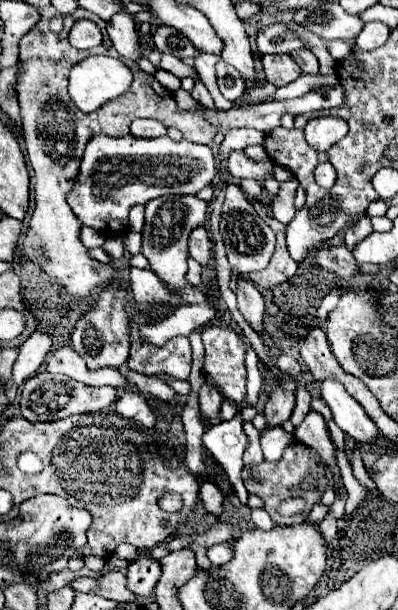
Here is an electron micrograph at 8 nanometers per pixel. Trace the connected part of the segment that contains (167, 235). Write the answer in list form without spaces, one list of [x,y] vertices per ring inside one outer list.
[[[167,195],[151,199],[145,205],[145,227],[143,227],[143,249],[141,253],[149,259],[151,269],[167,285],[177,291],[177,281],[185,281],[187,257],[189,257],[189,233],[203,225],[207,219],[207,201],[197,195]]]

